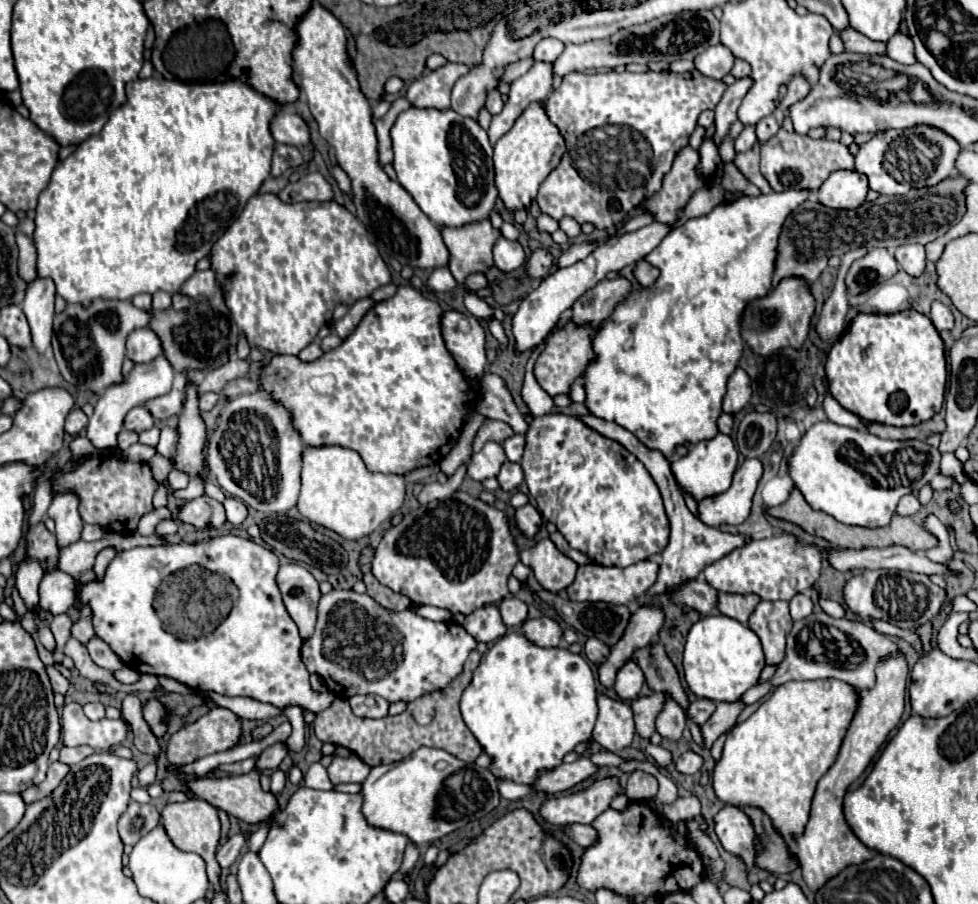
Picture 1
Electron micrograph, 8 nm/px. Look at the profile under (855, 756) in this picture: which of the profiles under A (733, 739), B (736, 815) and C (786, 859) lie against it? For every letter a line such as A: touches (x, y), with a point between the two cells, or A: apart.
A: touches (831, 764)
B: apart
C: touches (798, 859)

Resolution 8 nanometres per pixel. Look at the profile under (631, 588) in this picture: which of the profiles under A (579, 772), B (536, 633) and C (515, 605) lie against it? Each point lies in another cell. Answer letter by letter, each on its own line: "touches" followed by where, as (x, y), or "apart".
A: apart
B: apart
C: apart

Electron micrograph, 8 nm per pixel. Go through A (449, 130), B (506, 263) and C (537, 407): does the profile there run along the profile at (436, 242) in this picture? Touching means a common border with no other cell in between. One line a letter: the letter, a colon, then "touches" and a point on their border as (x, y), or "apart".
A: touches (417, 204)
B: apart
C: apart

